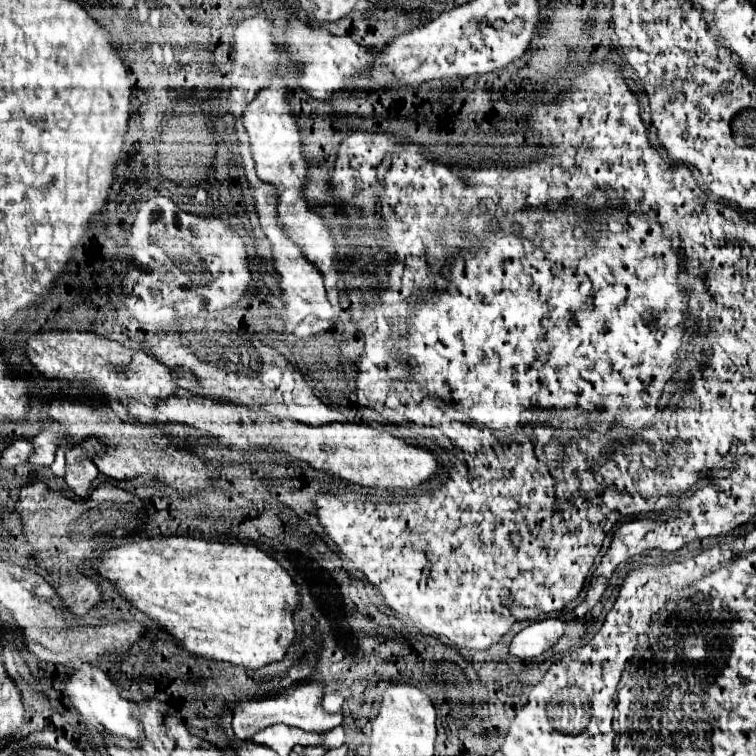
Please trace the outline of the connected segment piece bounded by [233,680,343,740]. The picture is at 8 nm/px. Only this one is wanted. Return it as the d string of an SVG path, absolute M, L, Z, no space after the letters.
M313 680L309 684L299 684L291 694L281 694L275 698L263 698L263 700L251 700L235 706L233 714L233 732L239 740L249 740L255 732L271 726L271 724L289 724L297 726L307 732L321 732L321 730L331 730L343 722L343 710L331 714L321 706L321 700L325 696L325 682L323 680Z

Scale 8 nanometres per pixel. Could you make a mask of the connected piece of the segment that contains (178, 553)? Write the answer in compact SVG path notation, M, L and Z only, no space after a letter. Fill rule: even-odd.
M167 536L161 540L145 538L105 550L95 564L95 572L101 578L107 578L121 598L155 620L179 648L185 648L189 654L199 658L229 662L245 668L261 668L283 660L289 644L293 644L293 610L297 606L299 588L281 564L257 546L207 542L189 536Z

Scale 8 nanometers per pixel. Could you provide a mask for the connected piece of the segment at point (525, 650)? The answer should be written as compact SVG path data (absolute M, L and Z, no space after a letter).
M561 618L533 622L531 626L515 634L509 646L509 654L517 658L537 658L561 638L563 630L565 630L565 620Z

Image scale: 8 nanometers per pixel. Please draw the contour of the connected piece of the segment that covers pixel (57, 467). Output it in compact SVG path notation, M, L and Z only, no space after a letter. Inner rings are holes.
M57 448L57 452L55 452L55 462L51 464L51 472L55 476L63 476L63 470L65 470L65 450L67 448Z

